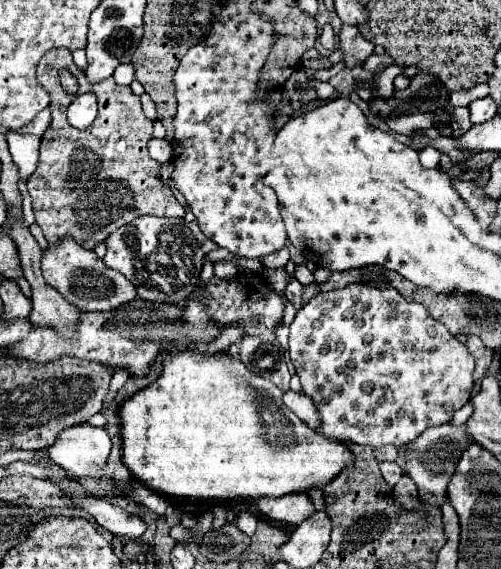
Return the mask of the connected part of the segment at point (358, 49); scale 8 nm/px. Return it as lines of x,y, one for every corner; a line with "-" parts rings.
344,24
340,32
340,48
343,51
343,62
346,67
352,68
356,62
364,62
372,52
374,44
364,40
356,26

